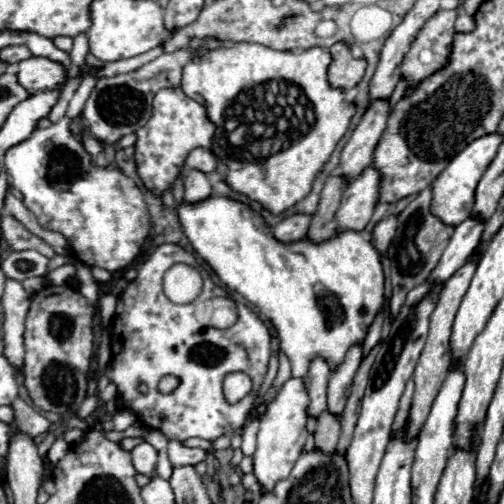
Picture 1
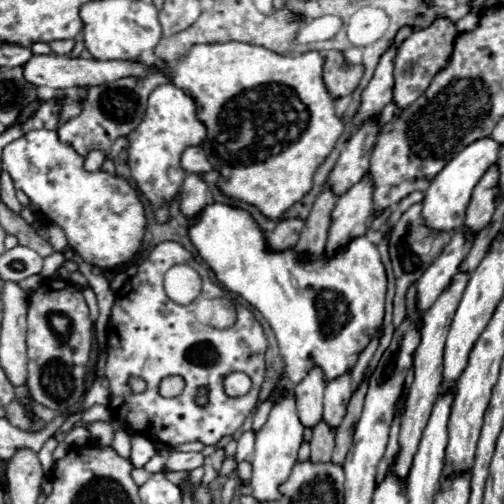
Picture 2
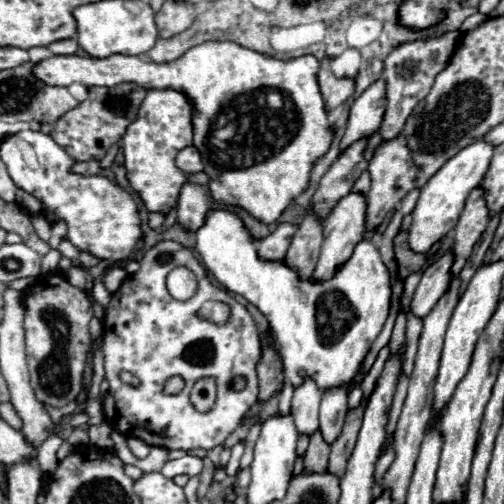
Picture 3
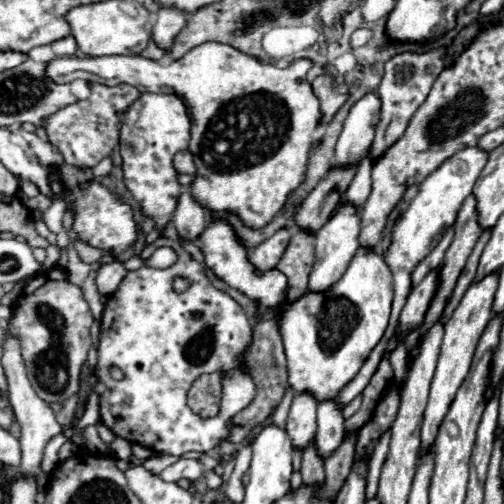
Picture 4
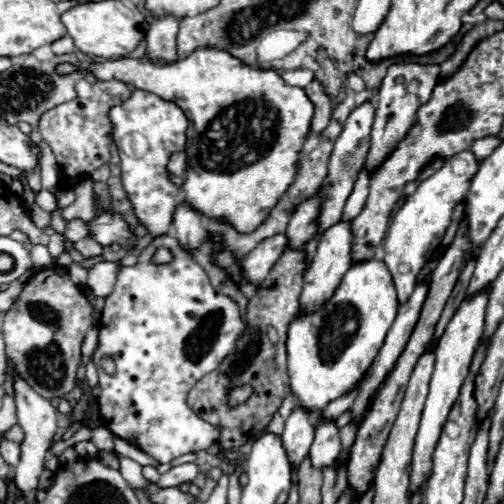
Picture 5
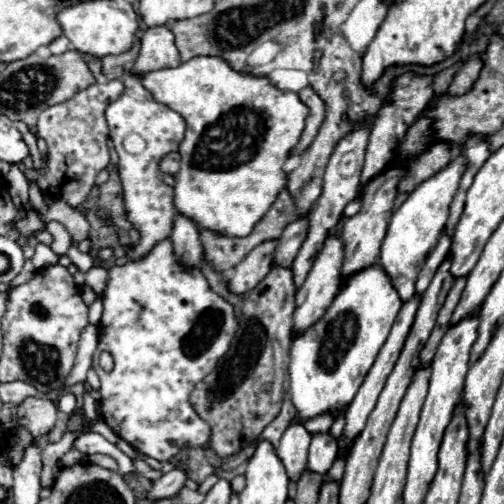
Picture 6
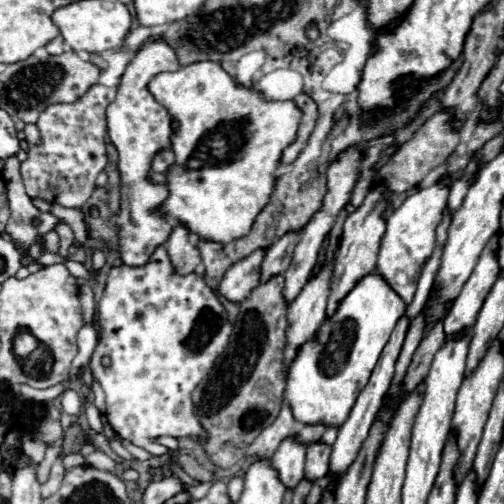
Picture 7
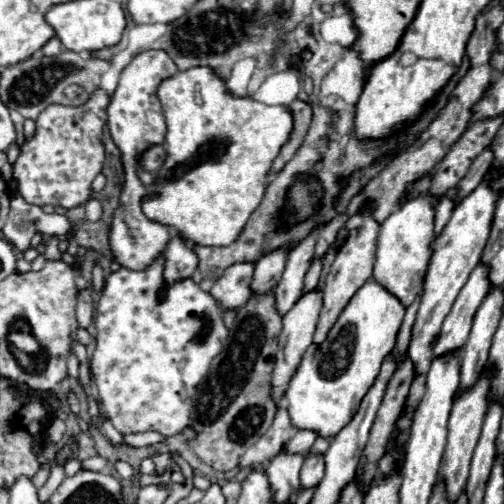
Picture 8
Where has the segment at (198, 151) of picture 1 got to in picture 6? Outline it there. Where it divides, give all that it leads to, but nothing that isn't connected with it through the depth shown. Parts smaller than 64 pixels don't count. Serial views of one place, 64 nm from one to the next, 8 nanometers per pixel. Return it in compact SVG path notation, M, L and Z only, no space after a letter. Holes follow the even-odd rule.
M170 152L162 164L160 164L160 170L166 172L166 174L176 174L180 170L180 154L178 152Z

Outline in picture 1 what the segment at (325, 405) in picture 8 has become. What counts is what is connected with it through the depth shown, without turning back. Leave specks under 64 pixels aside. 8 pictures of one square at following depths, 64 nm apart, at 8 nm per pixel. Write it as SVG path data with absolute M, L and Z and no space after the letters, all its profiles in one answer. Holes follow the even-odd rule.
M208 196L200 202L180 202L176 206L182 232L190 240L196 254L210 264L222 284L240 292L248 302L252 302L276 328L280 338L280 350L290 358L292 376L304 378L312 358L322 356L332 368L344 360L350 346L364 340L370 322L384 302L384 272L378 252L360 232L342 230L324 242L312 242L302 238L298 242L280 242L272 236L266 220L254 212L248 204L226 198ZM314 284L322 284L326 298L318 296Z

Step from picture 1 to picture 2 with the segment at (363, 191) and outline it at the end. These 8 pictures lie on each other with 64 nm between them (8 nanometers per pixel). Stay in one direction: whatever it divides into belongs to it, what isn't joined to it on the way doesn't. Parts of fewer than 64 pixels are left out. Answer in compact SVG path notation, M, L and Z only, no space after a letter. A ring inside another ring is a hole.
M366 174L358 184L354 184L344 196L338 198L338 204L332 212L332 228L328 234L326 254L332 254L348 240L362 236L368 230L368 222L374 216L372 208L374 184L370 174Z

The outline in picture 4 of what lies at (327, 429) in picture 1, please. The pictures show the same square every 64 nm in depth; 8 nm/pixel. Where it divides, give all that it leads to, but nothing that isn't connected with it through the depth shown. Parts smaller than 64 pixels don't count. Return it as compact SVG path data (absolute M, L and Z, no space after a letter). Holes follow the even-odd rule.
M314 442L304 450L300 472L302 472L304 484L322 484L324 480L324 458L318 454L318 448Z

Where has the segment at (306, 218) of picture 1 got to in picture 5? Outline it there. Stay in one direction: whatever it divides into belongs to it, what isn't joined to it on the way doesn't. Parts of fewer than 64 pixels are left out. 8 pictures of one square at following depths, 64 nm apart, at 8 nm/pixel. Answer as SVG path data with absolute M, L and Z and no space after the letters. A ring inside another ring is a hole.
M276 234L268 240L262 240L252 252L248 252L248 256L244 256L244 260L240 260L240 264L242 264L240 284L246 284L246 282L260 284L260 282L264 282L268 272L272 270L276 260L282 256L286 246L288 246L286 234Z

